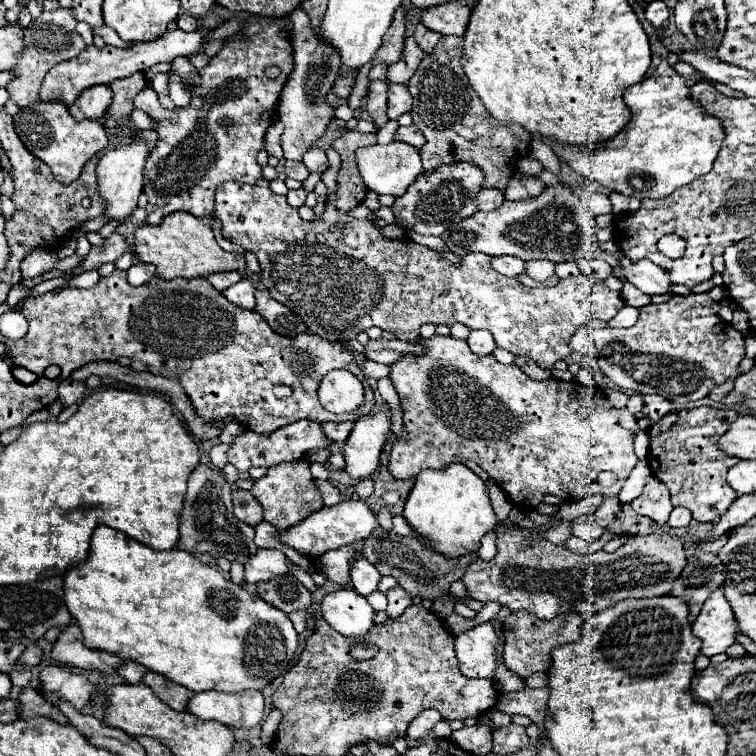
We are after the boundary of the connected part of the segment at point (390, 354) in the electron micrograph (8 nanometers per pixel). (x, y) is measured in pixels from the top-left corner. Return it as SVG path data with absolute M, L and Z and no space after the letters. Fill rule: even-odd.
M379 339L379 341L369 341L369 345L365 347L365 355L371 361L377 363L395 363L399 361L399 357L403 355L419 355L425 353L425 345L421 341L401 341L401 339Z

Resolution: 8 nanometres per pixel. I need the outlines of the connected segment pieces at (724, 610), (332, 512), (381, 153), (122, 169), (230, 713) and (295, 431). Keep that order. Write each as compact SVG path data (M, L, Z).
M717 587L705 601L699 617L695 619L693 635L703 641L701 653L711 657L725 653L729 645L735 643L735 633L739 631L731 605L723 595L723 587Z
M341 501L339 505L333 507L323 507L317 513L309 515L307 519L301 521L301 525L295 525L293 529L281 531L281 539L297 549L299 553L307 553L311 557L321 557L325 551L337 549L347 543L357 543L361 545L373 529L377 529L379 519L377 513L365 503L365 501Z
M389 143L389 145L371 145L371 147L361 147L357 149L357 165L361 171L361 177L367 185L367 189L379 193L379 195L393 195L401 197L407 187L417 179L419 173L423 173L421 157L419 151L407 143Z
M135 139L133 143L121 145L113 151L105 151L99 165L97 165L97 175L99 175L99 193L105 201L105 215L109 219L127 219L131 211L137 207L137 199L143 193L143 183L145 183L145 161L149 159L151 147L145 139Z
M203 691L189 699L187 711L199 719L213 719L233 729L253 729L263 719L263 695L261 691L221 693Z
M301 419L301 421L295 421L293 425L281 427L281 429L273 431L273 433L267 433L267 435L259 435L259 433L253 433L251 429L243 429L243 431L233 439L233 443L229 445L227 459L229 459L229 463L233 463L239 471L247 471L247 469L253 467L253 465L271 467L271 465L277 465L277 463L283 463L283 461L303 459L303 457L307 455L307 451L319 449L319 447L329 447L329 439L323 435L321 425L315 423L315 421Z

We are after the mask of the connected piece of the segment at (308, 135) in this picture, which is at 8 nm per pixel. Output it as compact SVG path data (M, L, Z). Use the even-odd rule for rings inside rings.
M295 9L291 13L291 45L293 45L293 59L295 69L283 87L283 93L279 97L279 119L285 125L285 131L281 135L281 147L285 153L285 159L301 161L303 153L325 135L327 125L331 123L333 109L325 103L325 95L335 83L335 77L339 73L339 55L337 51L325 43L319 41L319 35L309 25L309 17L303 9Z

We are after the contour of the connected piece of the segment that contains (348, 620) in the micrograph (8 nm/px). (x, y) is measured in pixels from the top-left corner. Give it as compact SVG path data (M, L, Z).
M339 589L321 601L325 621L345 637L365 639L375 623L375 609L355 589Z

